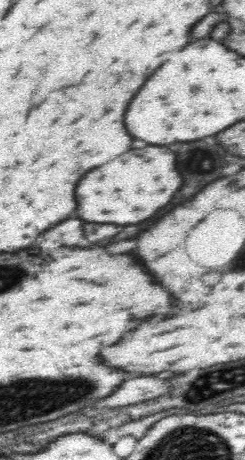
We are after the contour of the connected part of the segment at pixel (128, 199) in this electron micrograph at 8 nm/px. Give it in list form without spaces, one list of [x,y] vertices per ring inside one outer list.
[[[166,146],[136,148],[116,156],[86,176],[82,188],[78,188],[78,214],[96,224],[142,224],[168,208],[182,186],[184,178],[178,170],[178,154],[174,150]]]

